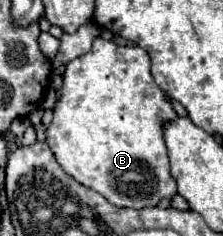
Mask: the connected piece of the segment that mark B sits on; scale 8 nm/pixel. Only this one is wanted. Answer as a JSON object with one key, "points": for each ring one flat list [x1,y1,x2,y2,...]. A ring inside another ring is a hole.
{"points":[[97,37,89,53,67,63,61,93,53,109,53,121,47,127,47,145,67,175,101,193,109,203,133,209,155,207,161,199,177,195,163,139,163,121,175,117,177,113,167,93,151,77,149,55,141,47,119,47,113,41]]}

